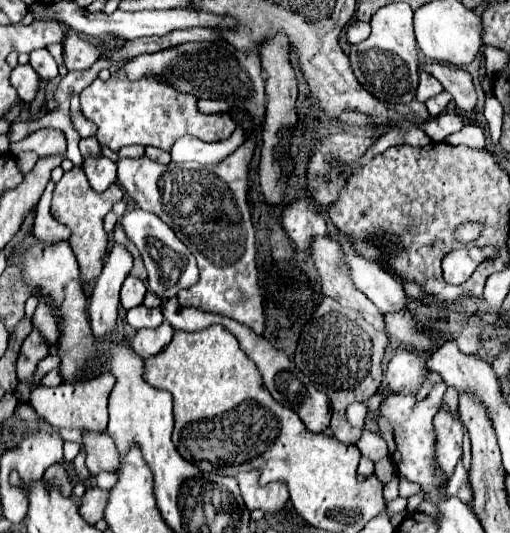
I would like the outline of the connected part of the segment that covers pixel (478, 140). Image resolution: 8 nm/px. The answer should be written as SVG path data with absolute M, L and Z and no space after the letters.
M465 124L459 132L449 134L445 138L445 142L447 144L465 144L469 148L489 148L483 128L481 126L475 126L475 124Z

